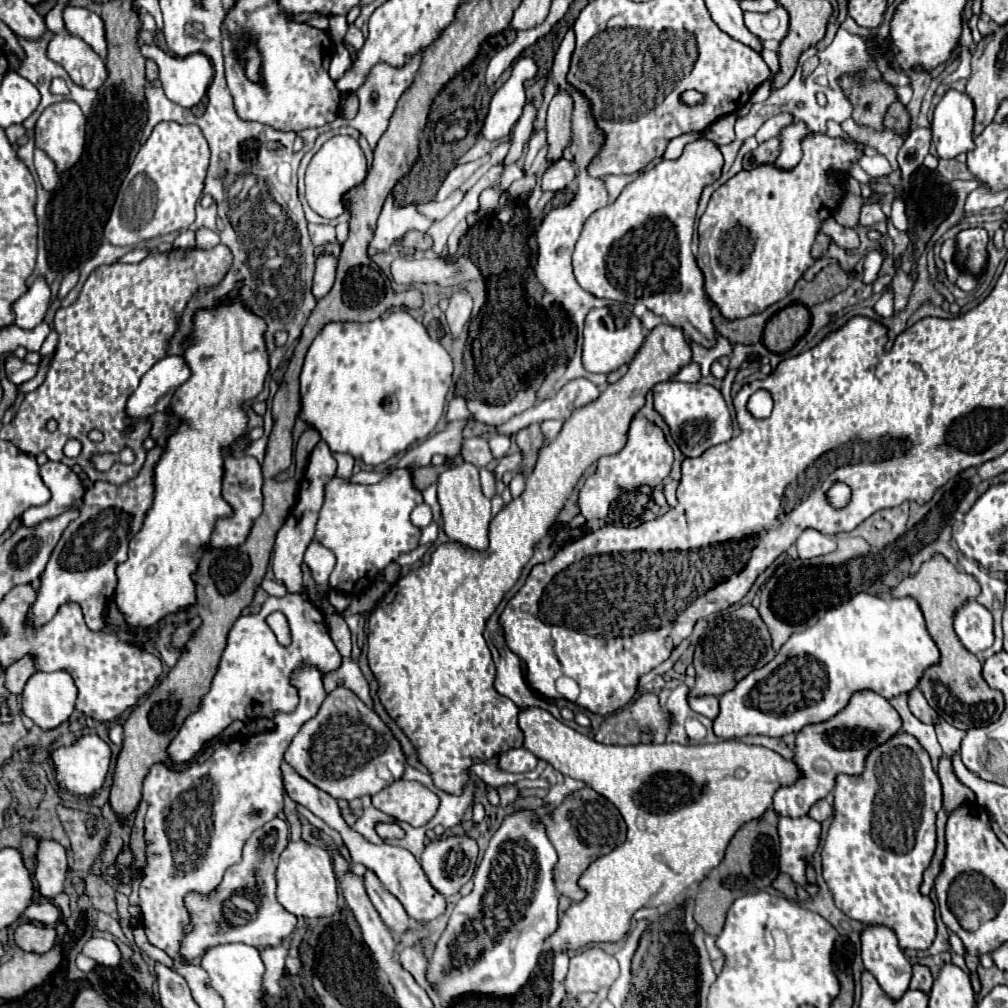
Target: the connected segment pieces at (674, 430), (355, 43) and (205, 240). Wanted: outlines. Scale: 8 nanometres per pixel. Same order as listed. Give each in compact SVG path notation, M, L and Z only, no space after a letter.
M665 381L653 387L653 407L669 425L671 437L685 457L699 457L709 447L725 443L733 437L731 413L719 389L703 383Z
M349 25L349 31L345 35L345 43L351 45L351 47L355 47L355 49L361 49L361 45L363 45L363 33L355 25Z
M199 229L197 233L197 247L199 249L211 249L219 243L219 235L213 233L213 231L207 231L207 229Z

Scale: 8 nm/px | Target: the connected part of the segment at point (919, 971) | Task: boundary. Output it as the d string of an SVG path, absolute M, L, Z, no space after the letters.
M913 965L913 981L911 981L911 989L929 993L929 991L931 991L931 985L933 985L933 977L931 977L929 969L923 967L923 965Z

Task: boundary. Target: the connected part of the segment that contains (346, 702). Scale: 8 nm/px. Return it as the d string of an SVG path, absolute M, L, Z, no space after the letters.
M339 685L327 695L319 713L295 735L285 753L285 761L321 791L335 799L351 801L355 797L375 795L401 779L405 755L379 715L365 707L351 689Z

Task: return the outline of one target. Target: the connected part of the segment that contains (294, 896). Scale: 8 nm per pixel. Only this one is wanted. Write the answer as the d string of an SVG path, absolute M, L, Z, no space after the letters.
M303 839L289 841L289 845L279 857L275 881L277 881L277 901L297 917L305 919L329 917L337 911L337 879L333 873L331 855L323 847L311 845Z

